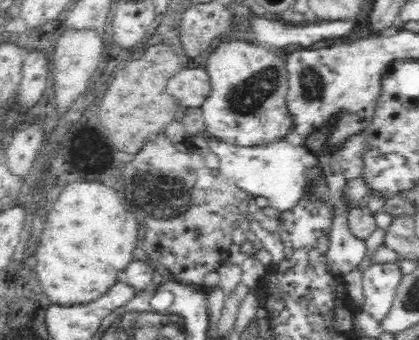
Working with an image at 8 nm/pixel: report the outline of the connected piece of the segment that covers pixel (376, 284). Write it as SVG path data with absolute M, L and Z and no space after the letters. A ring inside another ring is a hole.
M395 262L376 263L365 269L363 271L365 303L360 310L367 311L374 319L380 322L390 311L402 279L402 269Z

